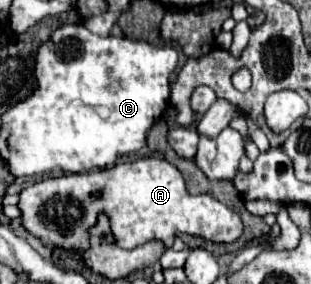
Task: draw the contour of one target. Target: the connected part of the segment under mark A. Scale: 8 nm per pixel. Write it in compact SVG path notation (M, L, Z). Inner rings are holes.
M155 157L91 173L43 179L19 193L17 207L21 209L23 229L51 249L85 251L89 245L89 229L101 211L111 217L117 245L125 249L155 239L171 247L179 233L197 235L213 243L233 243L243 233L243 223L235 211L211 195L189 195L181 171L169 161Z

